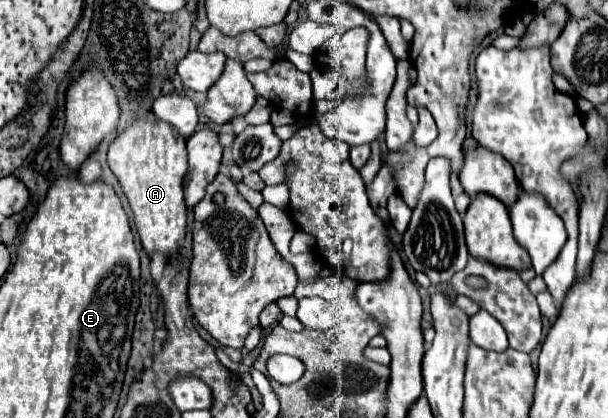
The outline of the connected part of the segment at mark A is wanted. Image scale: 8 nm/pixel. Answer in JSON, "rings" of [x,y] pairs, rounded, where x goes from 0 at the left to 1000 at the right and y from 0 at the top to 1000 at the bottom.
{"rings":[[[242,268],[242,278],[222,282],[222,292],[183,340],[176,388],[212,474],[222,541],[242,608],[248,612],[255,598],[265,598],[275,617],[285,617],[288,603],[294,603],[294,574],[304,569],[308,541],[308,498],[301,483],[301,426],[308,411],[304,330],[294,325],[281,297],[268,297],[252,268]]]}

